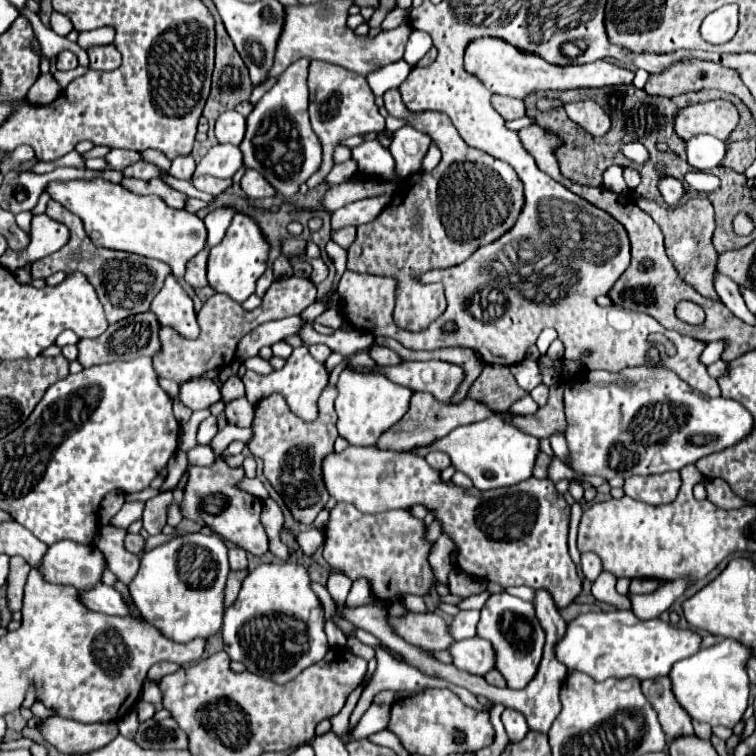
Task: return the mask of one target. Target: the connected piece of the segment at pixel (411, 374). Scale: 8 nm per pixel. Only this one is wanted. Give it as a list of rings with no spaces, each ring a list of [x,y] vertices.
[[[405,361],[397,367],[379,367],[379,373],[417,391],[429,391],[441,403],[449,403],[463,381],[463,369],[445,361]]]

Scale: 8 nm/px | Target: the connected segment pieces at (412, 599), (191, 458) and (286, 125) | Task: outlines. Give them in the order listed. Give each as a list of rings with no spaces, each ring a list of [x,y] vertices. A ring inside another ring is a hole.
[[[419,595],[401,597],[401,603],[403,603],[405,609],[411,609],[411,611],[415,611],[415,613],[425,613],[425,611],[427,611],[427,609],[425,609],[425,603],[423,603],[423,599],[421,599]]]
[[[195,445],[187,451],[189,465],[211,465],[215,461],[215,455],[209,445]]]
[[[301,57],[291,63],[279,77],[277,83],[261,97],[247,117],[247,133],[239,149],[243,153],[243,165],[251,167],[285,197],[291,197],[299,191],[299,185],[309,179],[315,169],[321,165],[321,145],[317,135],[309,125],[309,89],[307,89],[307,71],[311,59]]]

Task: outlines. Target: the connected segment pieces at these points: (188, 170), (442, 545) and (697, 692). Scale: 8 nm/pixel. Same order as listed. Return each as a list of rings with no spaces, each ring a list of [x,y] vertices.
[[[187,155],[187,157],[177,157],[177,159],[171,163],[169,175],[175,177],[175,179],[189,181],[189,179],[193,177],[193,171],[195,171],[195,161],[193,161],[191,155]]]
[[[441,535],[431,547],[429,563],[431,563],[431,569],[435,571],[435,579],[441,585],[447,585],[447,577],[453,567],[453,549],[455,549],[455,545],[447,535]]]
[[[721,639],[709,649],[701,649],[693,657],[681,659],[673,665],[669,677],[673,681],[673,693],[677,701],[687,709],[687,713],[711,727],[723,725],[733,729],[749,701],[749,677],[747,661],[753,657],[753,651],[735,639]]]

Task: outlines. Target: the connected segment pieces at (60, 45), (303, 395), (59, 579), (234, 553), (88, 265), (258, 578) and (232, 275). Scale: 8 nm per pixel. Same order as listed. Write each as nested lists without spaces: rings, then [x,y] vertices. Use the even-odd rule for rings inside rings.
[[[24,7],[19,12],[31,22],[42,52],[49,60],[57,56],[63,50],[70,50],[77,55],[79,65],[89,67],[88,55],[86,51],[83,51],[83,49],[79,47],[77,42],[71,42],[66,37],[61,37],[47,28],[41,22],[38,14],[33,13],[29,8]]]
[[[311,323],[301,329],[299,337],[305,341],[305,345],[293,351],[293,355],[287,359],[283,369],[273,371],[271,375],[257,375],[255,371],[247,371],[245,373],[245,377],[243,377],[243,383],[245,383],[245,389],[247,389],[245,397],[249,399],[249,403],[255,405],[255,403],[259,403],[263,397],[267,397],[271,393],[281,393],[285,397],[285,401],[291,405],[293,413],[297,413],[305,421],[313,421],[315,415],[317,415],[317,399],[319,399],[323,387],[329,381],[329,373],[325,371],[325,365],[315,361],[311,357],[311,353],[309,353],[309,345],[319,341],[319,333],[311,327]]]
[[[59,541],[57,545],[49,545],[35,569],[47,583],[73,585],[77,591],[85,591],[101,581],[103,567],[105,555],[95,545]]]
[[[239,547],[229,549],[229,565],[231,565],[231,571],[245,569],[247,567],[247,553],[243,549],[239,549]]]
[[[49,201],[47,215],[51,219],[67,225],[71,229],[71,239],[63,249],[55,251],[55,253],[51,253],[51,255],[47,255],[31,265],[31,273],[35,279],[47,279],[49,275],[53,275],[57,271],[63,271],[67,275],[71,275],[75,271],[83,273],[89,279],[89,283],[95,287],[95,293],[105,309],[105,317],[109,323],[117,323],[117,321],[127,319],[131,315],[149,311],[153,297],[159,293],[159,287],[163,287],[165,277],[171,273],[171,269],[167,265],[163,265],[159,261],[151,261],[147,257],[95,247],[91,243],[91,239],[87,237],[79,217],[75,217],[69,209],[65,209],[57,201]]]
[[[263,563],[255,567],[243,581],[237,601],[223,615],[223,641],[225,651],[233,661],[241,661],[247,671],[265,677],[273,683],[287,683],[303,669],[315,665],[329,651],[327,635],[323,631],[323,607],[311,589],[311,577],[301,563]]]
[[[237,213],[233,217],[231,227],[227,229],[223,241],[209,251],[207,285],[211,289],[215,289],[217,293],[229,295],[237,303],[243,303],[249,295],[253,295],[257,279],[267,269],[267,251],[269,251],[269,247],[261,235],[261,229],[255,225],[255,221],[249,219],[247,215]]]

